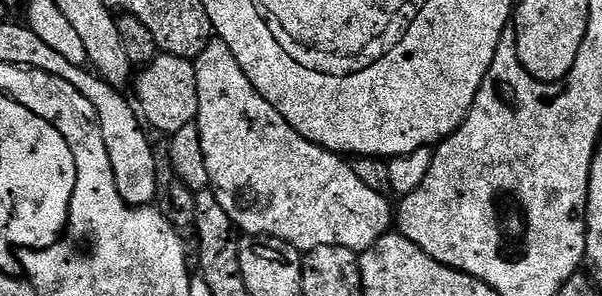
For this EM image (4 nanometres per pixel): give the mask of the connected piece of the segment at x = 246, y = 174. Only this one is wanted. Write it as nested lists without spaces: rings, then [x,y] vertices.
[[[209,40],[194,63],[198,78],[195,126],[202,138],[210,185],[223,197],[241,233],[279,236],[302,254],[318,246],[342,246],[359,254],[388,235],[394,224],[389,197],[365,186],[343,155],[302,138],[254,90],[226,42]]]

